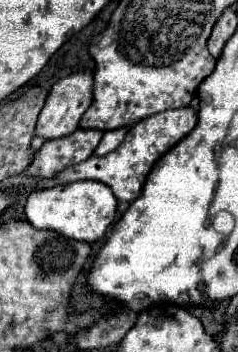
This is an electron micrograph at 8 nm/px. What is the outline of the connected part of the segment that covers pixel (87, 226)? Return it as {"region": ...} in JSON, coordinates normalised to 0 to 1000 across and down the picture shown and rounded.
{"region":[[[298,517],[197,540],[147,540],[122,551],[105,580],[105,614],[147,648],[239,653],[282,676],[349,688],[408,688],[433,676],[483,625],[483,597],[492,563],[475,557],[466,534],[424,517]]]}

